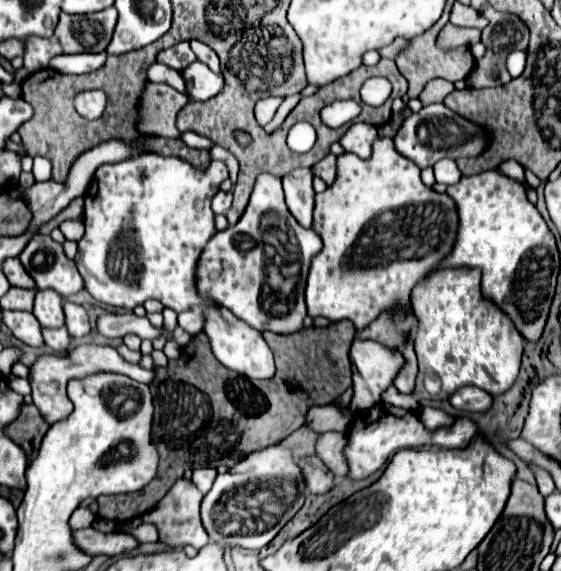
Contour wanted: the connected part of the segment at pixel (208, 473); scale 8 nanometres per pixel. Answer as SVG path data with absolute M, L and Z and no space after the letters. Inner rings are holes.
M202 468L202 470L194 470L192 474L192 482L198 486L198 490L202 494L206 494L212 488L212 482L216 478L216 470L214 468Z

